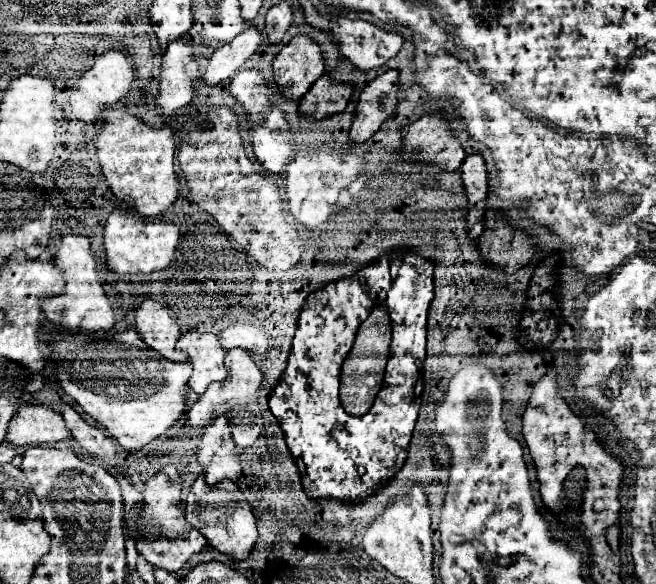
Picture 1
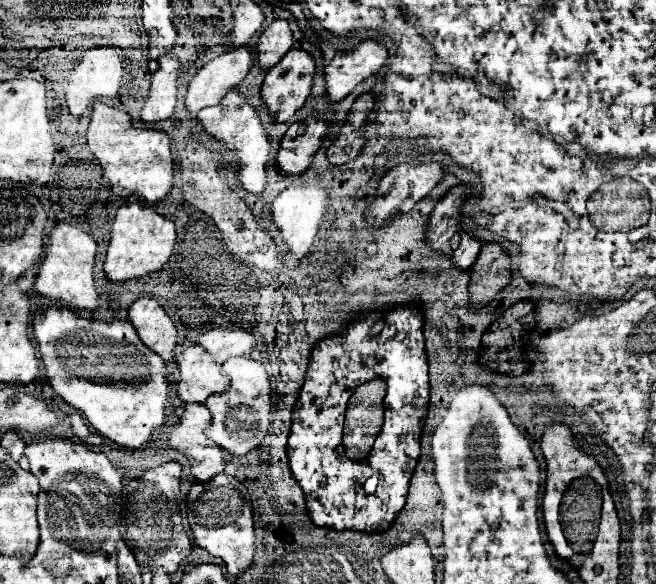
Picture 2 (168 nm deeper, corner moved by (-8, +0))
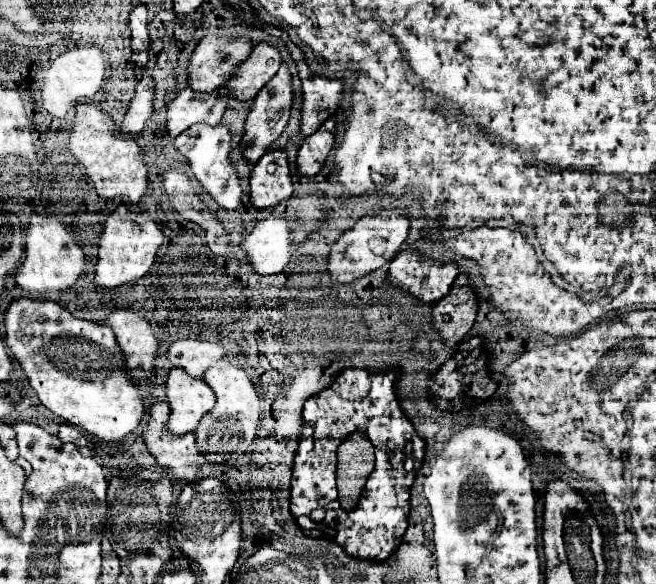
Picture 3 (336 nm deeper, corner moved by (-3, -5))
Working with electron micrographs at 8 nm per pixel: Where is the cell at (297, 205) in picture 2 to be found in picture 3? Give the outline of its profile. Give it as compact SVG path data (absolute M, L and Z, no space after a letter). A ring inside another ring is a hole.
M271 216L257 222L239 246L255 274L283 272L291 260L291 232L287 220Z

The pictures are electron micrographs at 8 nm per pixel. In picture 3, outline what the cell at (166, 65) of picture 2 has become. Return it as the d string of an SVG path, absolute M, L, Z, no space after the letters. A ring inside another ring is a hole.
M141 74L137 88L135 88L135 96L129 102L127 114L123 118L121 124L121 132L123 134L135 134L141 132L147 118L153 114L153 78L149 74Z

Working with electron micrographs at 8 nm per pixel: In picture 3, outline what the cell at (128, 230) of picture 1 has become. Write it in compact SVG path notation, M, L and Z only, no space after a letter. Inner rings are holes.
M109 215L104 223L103 234L99 238L97 266L95 266L95 284L103 288L117 288L125 282L135 282L143 278L155 262L157 250L163 244L165 236L157 228L155 222L135 224L129 220L121 220L115 215Z

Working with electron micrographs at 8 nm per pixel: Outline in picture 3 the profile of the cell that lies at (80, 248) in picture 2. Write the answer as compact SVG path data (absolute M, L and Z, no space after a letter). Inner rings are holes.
M33 216L27 224L25 234L25 258L15 272L17 286L33 294L69 290L79 280L83 270L85 270L85 254L75 244L65 226L47 216Z

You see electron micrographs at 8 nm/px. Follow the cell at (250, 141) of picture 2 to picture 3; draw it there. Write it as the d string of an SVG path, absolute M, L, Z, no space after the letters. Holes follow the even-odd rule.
M195 124L187 128L183 134L175 138L175 148L185 156L185 160L191 166L191 172L201 182L203 192L209 194L221 210L237 210L241 204L241 184L235 174L235 166L229 162L229 150L231 150L231 134L229 128L223 124L207 126L207 124Z

